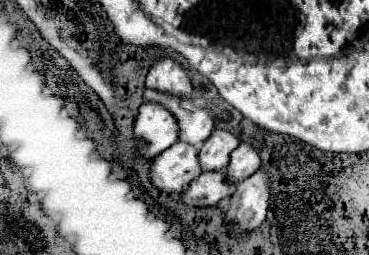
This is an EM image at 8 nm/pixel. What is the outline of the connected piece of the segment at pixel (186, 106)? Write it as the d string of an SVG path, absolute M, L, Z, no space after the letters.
M146 88L144 100L158 102L176 116L182 142L200 146L214 130L214 118L210 116L210 112L206 108L196 106L190 98L178 98L172 94L164 94L164 92Z

